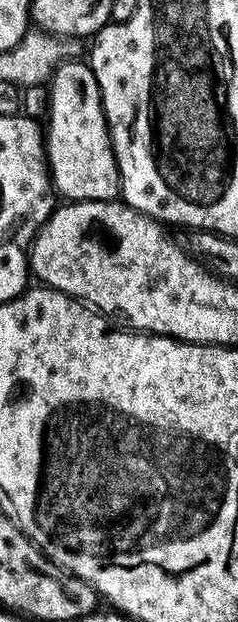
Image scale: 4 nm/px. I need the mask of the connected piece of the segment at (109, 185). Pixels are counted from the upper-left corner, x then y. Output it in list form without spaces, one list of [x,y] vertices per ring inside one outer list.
[[[66,61],[56,68],[49,80],[51,87],[51,108],[45,119],[45,146],[47,148],[47,166],[51,173],[51,182],[60,196],[67,201],[85,199],[105,199],[115,201],[120,198],[119,170],[115,160],[115,151],[111,148],[111,134],[107,128],[107,118],[103,112],[103,102],[99,92],[99,82],[90,66],[82,61]]]

